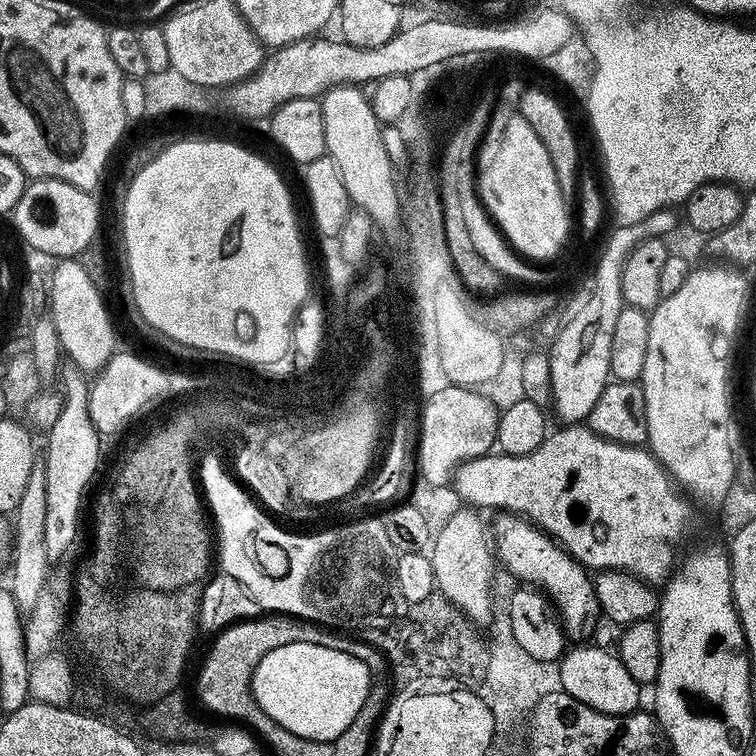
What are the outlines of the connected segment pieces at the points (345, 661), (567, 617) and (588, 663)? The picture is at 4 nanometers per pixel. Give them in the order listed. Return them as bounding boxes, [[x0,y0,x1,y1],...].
[[252,642,373,745],[490,514,598,637],[558,644,642,716]]

